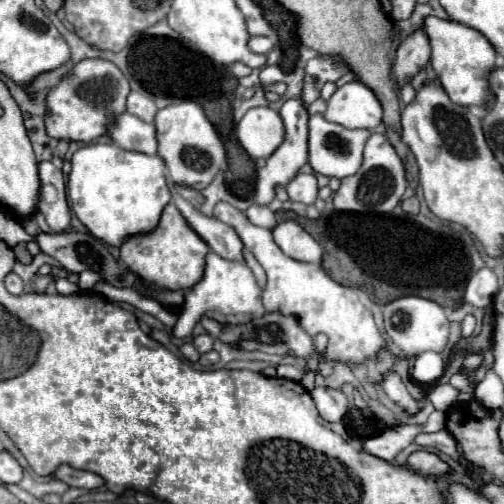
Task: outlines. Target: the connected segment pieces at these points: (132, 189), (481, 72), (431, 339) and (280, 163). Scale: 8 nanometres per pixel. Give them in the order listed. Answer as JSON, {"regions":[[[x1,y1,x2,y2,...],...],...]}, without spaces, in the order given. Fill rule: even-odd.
{"regions":[[[89,144,89,146,81,146,73,154,73,160,71,160,73,170,69,174,67,194,71,200,73,212,95,238,107,242,109,246,121,248,121,244,129,236,149,234,157,228,161,212,171,200,171,192,167,186,167,170,165,170,163,158,157,154,156,149,155,152,131,152,115,144]],[[437,16,423,18,423,32,429,36,433,72,439,84,445,88,447,96,459,106,491,104,493,96,489,92,487,74,495,66,495,50,489,44,489,40,475,28,469,28,455,20,441,20]],[[419,296,397,298,397,300,389,302,389,304,385,304,383,318,385,318,385,332,389,334,391,342,399,350,403,350,407,356,419,356,425,350,441,352,445,348,445,344,447,344,451,324,447,320,445,308,441,308,433,300,425,300,425,298,419,298]],[[299,94,295,98,289,98,283,104,279,114,281,114,283,124,285,124,285,140,273,152,273,156,267,160,265,168,261,168,257,172,257,188,255,188,255,202,257,204,269,204,275,198,275,186,287,184,299,172,299,168,307,162,307,120,309,120,309,112,303,104,303,96]]]}

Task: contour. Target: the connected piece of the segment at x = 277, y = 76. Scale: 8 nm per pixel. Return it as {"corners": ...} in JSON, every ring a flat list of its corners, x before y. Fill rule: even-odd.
{"corners":[[265,66,261,72,261,84,265,84,265,86,275,84,275,82,283,82,283,78,285,78,285,74,277,66]]}

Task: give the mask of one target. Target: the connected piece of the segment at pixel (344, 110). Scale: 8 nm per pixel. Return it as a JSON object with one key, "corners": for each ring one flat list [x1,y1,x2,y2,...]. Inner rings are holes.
{"corners":[[353,80,337,88,337,92,329,98,323,116,325,120,345,128,373,130,377,124,381,124,381,114,383,110,375,94,359,80]]}

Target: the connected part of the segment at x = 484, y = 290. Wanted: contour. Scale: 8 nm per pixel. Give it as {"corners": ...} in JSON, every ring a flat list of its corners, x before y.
{"corners":[[481,268,479,272,475,272,469,278,469,284,465,288,465,296,463,300,471,306,477,308,485,308,493,302,495,294,499,292,499,284,497,284,497,276,491,268]]}

